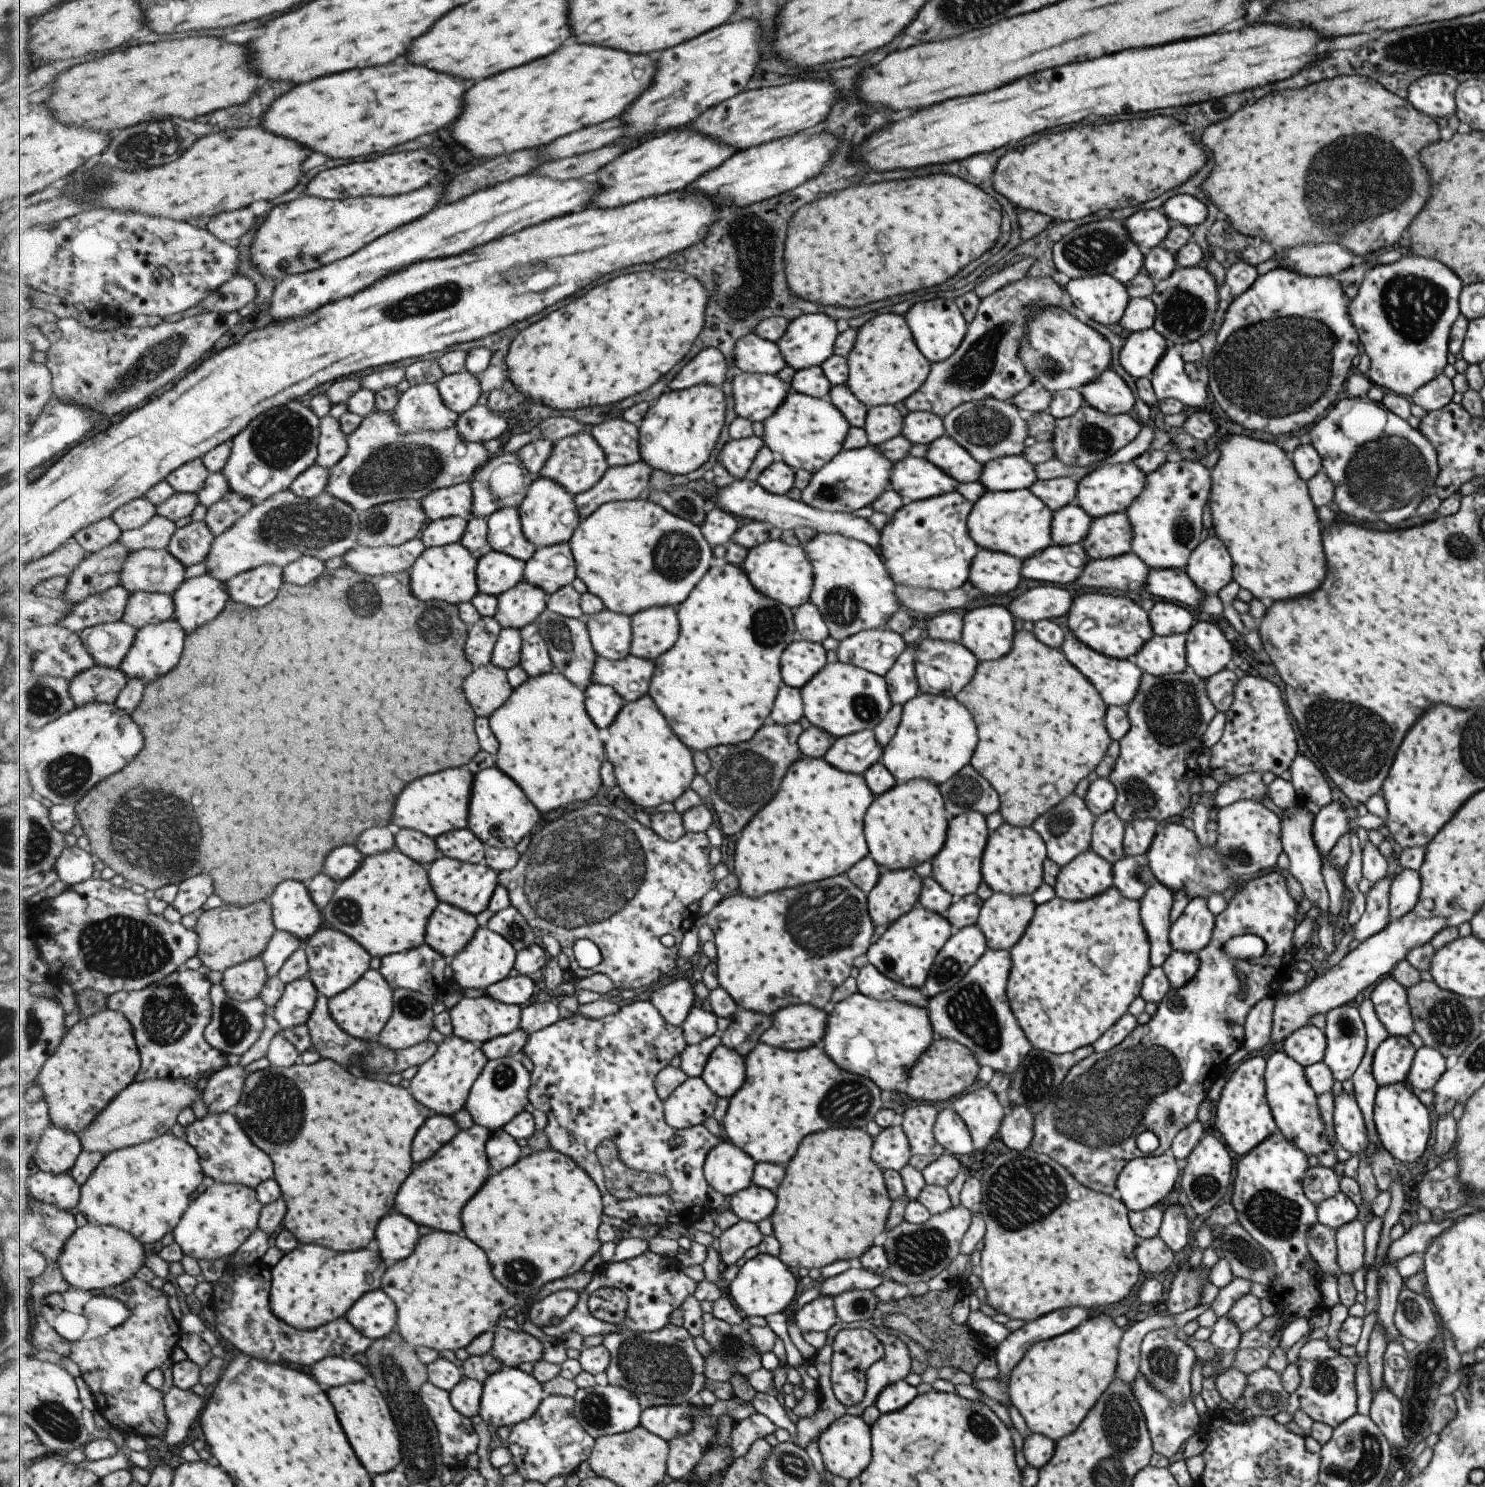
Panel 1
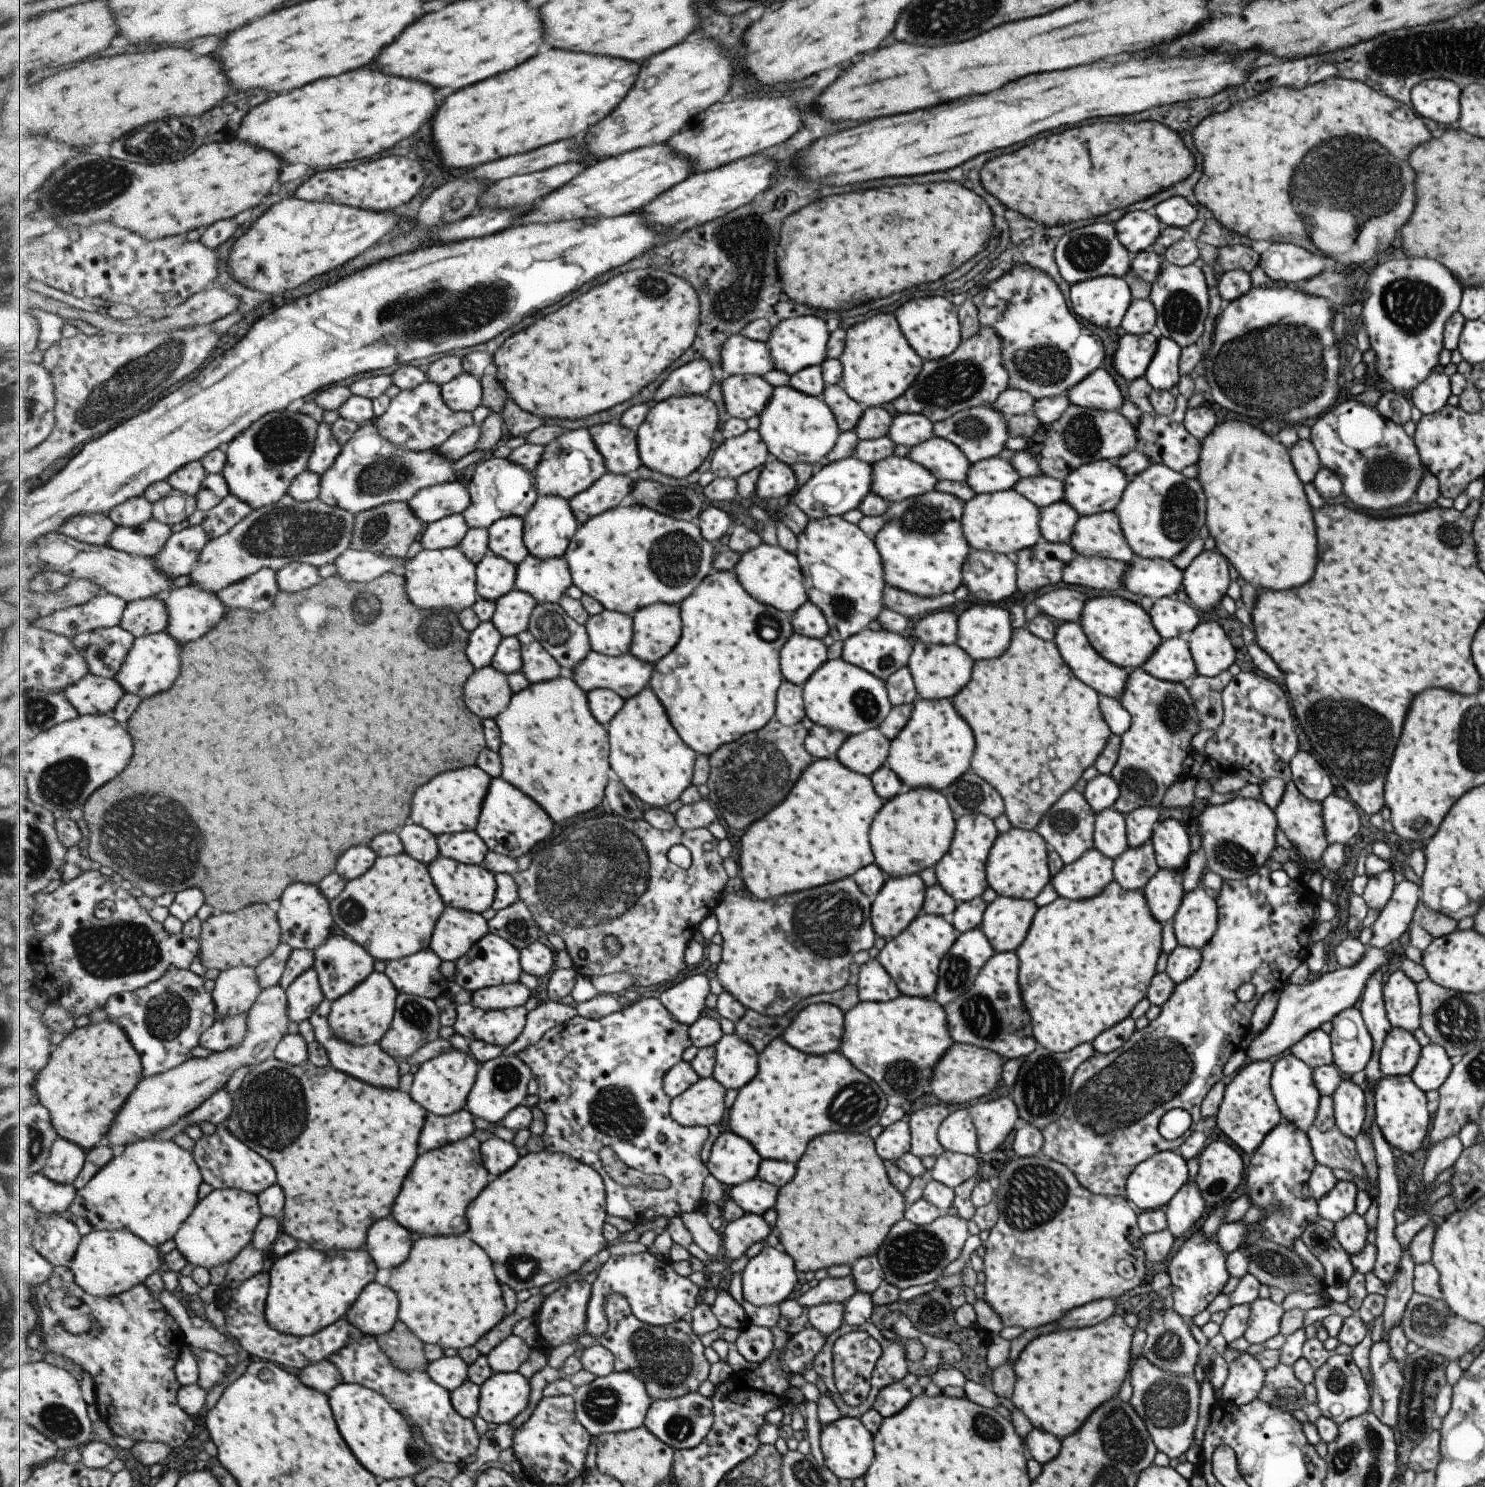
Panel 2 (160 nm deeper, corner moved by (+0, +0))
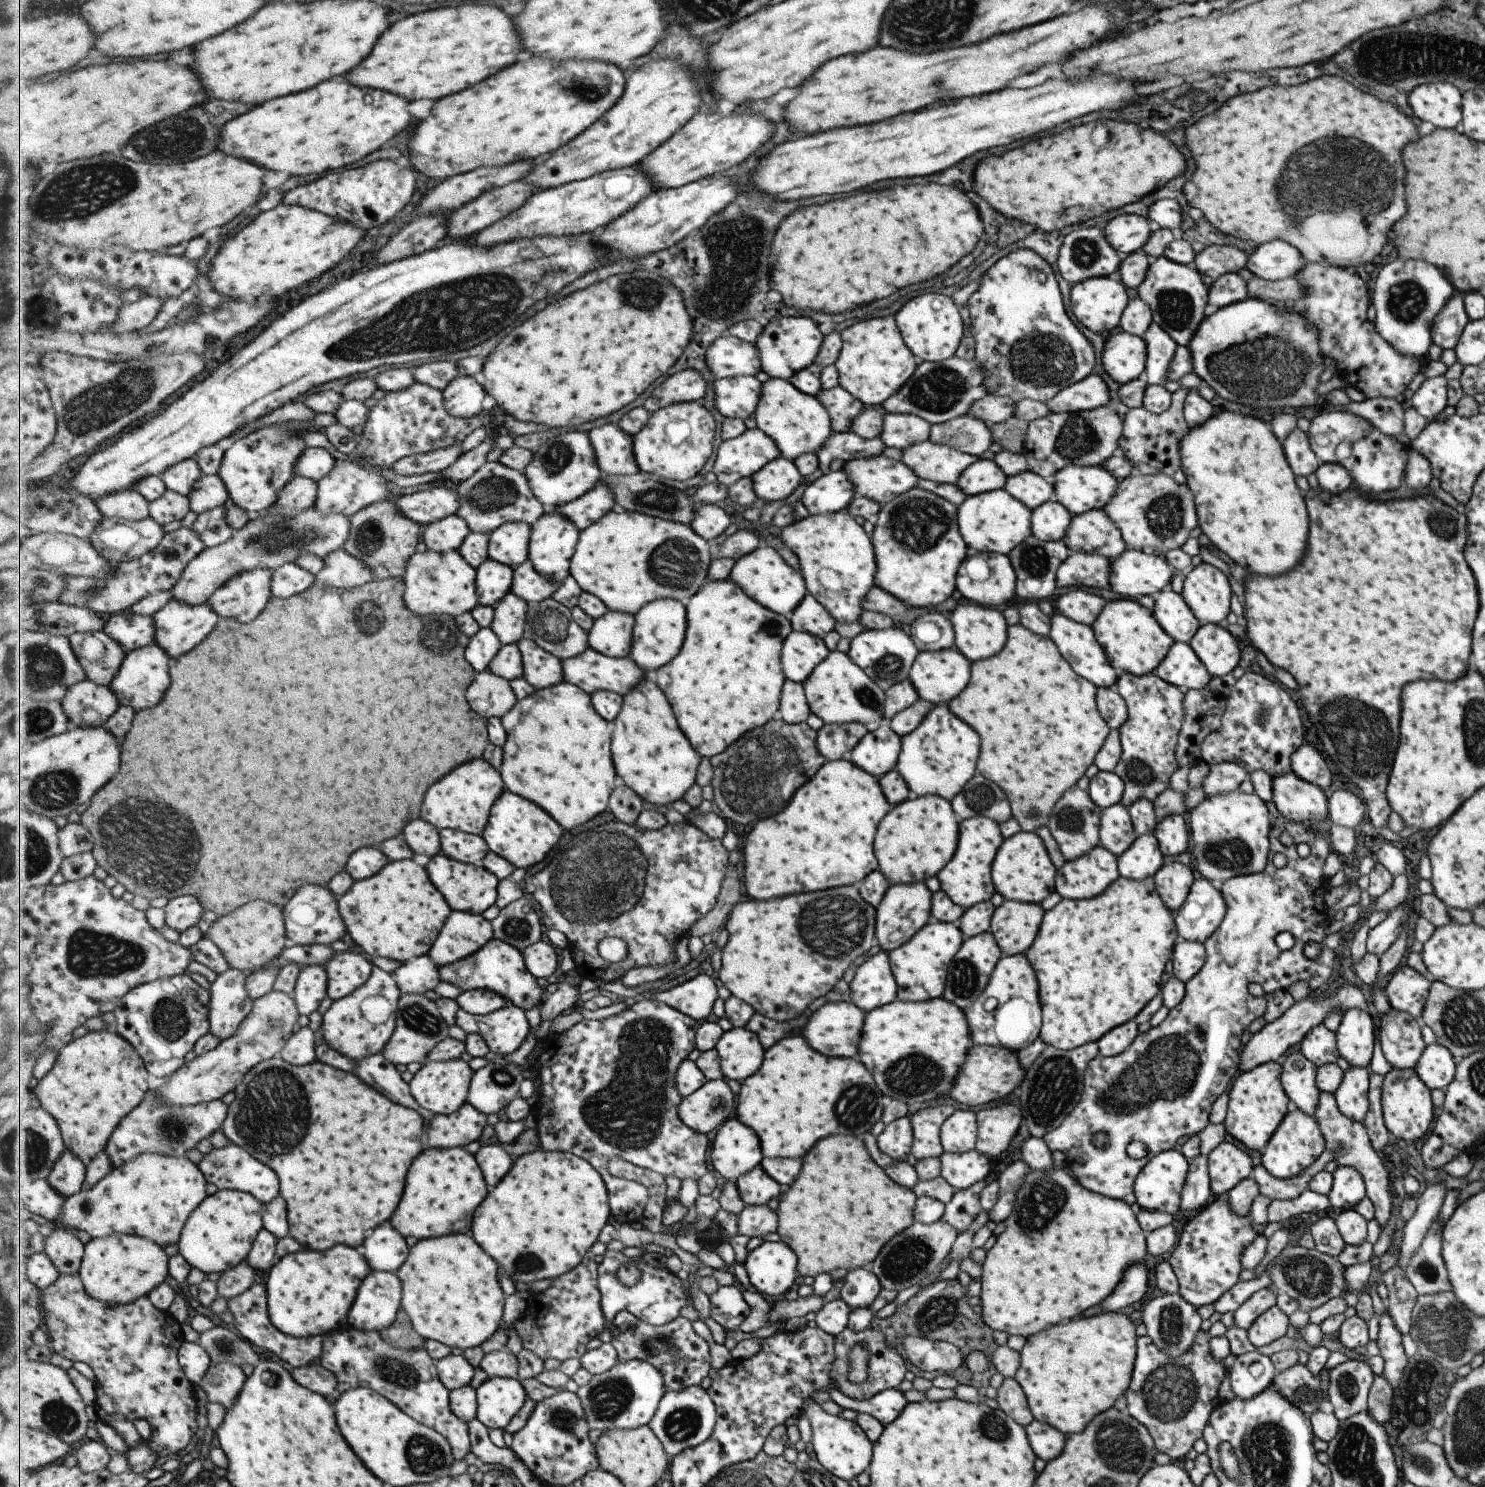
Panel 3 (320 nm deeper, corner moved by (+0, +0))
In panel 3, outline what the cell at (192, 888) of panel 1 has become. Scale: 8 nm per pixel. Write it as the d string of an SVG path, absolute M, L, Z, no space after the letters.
M180 896L169 901L165 912L167 925L181 933L198 926L205 910L196 896Z

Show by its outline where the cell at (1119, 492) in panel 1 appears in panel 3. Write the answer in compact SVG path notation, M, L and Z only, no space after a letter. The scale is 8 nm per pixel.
M1073 465L1055 471L1051 480L1053 500L1062 504L1070 515L1102 509L1114 495L1118 480L1103 466Z

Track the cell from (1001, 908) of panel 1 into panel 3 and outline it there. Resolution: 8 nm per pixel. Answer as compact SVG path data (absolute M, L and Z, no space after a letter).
M1004 900L994 908L990 918L988 932L993 935L1003 956L1024 953L1037 934L1044 910L1040 904Z

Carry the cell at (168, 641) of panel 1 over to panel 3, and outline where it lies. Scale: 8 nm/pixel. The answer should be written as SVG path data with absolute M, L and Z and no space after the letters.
M157 644L138 648L127 654L116 678L109 685L118 696L120 704L133 707L137 712L157 706L171 686L171 674L169 674L173 665L171 660L168 653Z

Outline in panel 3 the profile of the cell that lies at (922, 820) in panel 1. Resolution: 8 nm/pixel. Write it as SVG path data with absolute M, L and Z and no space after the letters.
M937 795L911 796L892 805L877 824L874 834L872 847L877 870L889 878L892 885L910 885L936 876L955 852L958 823L950 802Z

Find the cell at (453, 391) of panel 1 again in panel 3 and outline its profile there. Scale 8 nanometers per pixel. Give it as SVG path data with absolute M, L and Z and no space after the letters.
M459 375L451 381L451 384L443 391L445 408L457 418L470 419L483 414L483 400L488 391L474 376Z

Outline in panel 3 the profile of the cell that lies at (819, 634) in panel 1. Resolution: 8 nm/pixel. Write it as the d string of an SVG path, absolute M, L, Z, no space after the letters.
M806 594L790 614L794 631L823 637L833 630L834 618L811 595Z

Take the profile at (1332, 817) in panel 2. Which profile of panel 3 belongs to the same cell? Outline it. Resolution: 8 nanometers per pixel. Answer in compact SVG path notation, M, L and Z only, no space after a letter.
M1338 789L1327 797L1326 814L1333 825L1352 829L1363 820L1365 803L1351 791Z

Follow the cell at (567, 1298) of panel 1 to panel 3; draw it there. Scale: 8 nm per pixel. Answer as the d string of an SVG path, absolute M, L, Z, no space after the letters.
M587 1255L571 1272L552 1279L547 1289L531 1296L524 1315L513 1326L503 1320L500 1330L510 1336L512 1328L515 1329L524 1348L544 1362L547 1359L566 1361L573 1357L581 1358L588 1351L587 1344L603 1334L608 1321L602 1307L599 1278L599 1264Z

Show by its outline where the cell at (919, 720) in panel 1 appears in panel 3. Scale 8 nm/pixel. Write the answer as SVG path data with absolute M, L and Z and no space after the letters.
M945 704L936 705L925 715L915 730L900 737L900 751L894 769L905 781L911 796L937 795L950 802L975 774L979 749L978 734L968 724L953 716Z

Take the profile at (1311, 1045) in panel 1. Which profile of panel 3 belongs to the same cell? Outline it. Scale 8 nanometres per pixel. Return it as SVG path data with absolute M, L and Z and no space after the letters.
M1321 1022L1315 1025L1299 1044L1299 1052L1316 1067L1335 1063L1339 1057L1336 1049L1335 1033L1331 1032Z

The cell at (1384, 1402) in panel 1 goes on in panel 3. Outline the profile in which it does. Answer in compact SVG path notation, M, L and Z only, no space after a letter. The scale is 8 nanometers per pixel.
M1377 1313L1378 1320L1378 1337L1376 1346L1379 1354L1384 1360L1384 1369L1382 1376L1396 1390L1403 1367L1408 1357L1403 1353L1401 1347L1401 1334L1394 1327L1394 1322L1387 1313Z

